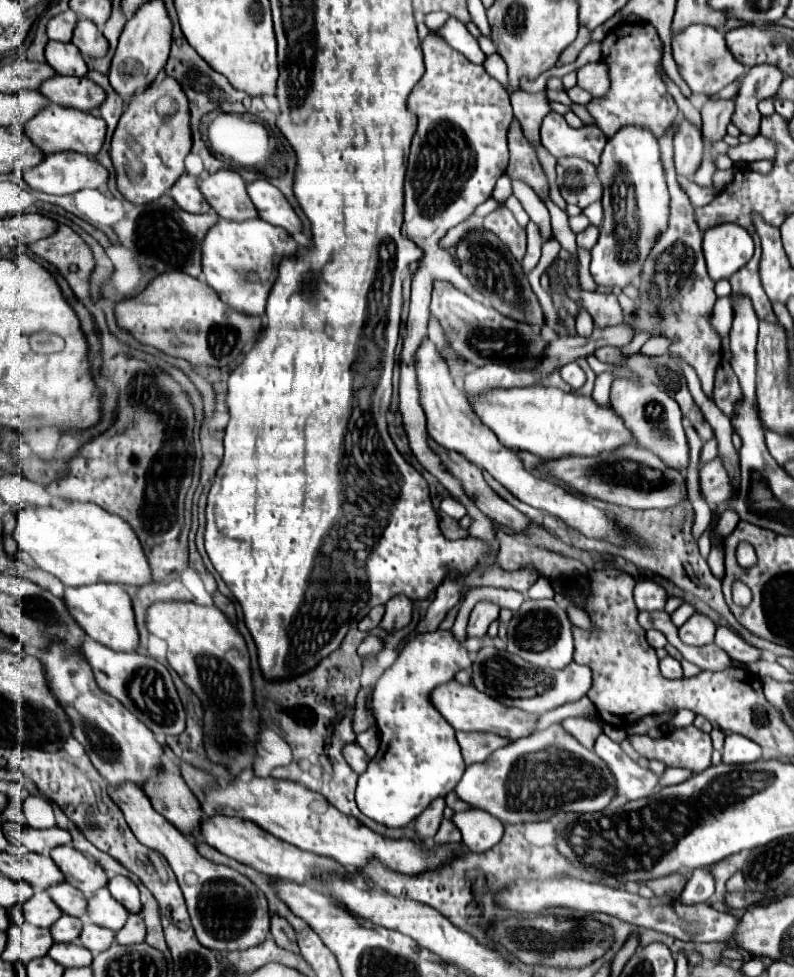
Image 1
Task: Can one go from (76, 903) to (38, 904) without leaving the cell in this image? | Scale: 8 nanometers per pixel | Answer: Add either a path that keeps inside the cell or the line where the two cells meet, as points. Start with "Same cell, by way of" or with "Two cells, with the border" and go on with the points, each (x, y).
Two cells, with the border (47, 890), (49, 892), (49, 895), (51, 896), (51, 899), (58, 905), (58, 908), (61, 909), (61, 911), (63, 911), (64, 914)

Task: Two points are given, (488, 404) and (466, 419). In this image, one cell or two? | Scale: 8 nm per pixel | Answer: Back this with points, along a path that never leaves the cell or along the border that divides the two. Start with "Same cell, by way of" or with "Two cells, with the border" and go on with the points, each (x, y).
Two cells, with the border (469, 397), (469, 403), (478, 420), (486, 428), (491, 429), (505, 447), (517, 452)

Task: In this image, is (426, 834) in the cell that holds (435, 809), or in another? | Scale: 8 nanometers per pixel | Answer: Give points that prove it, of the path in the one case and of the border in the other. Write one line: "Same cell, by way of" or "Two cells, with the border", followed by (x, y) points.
Same cell, by way of (423, 828)

